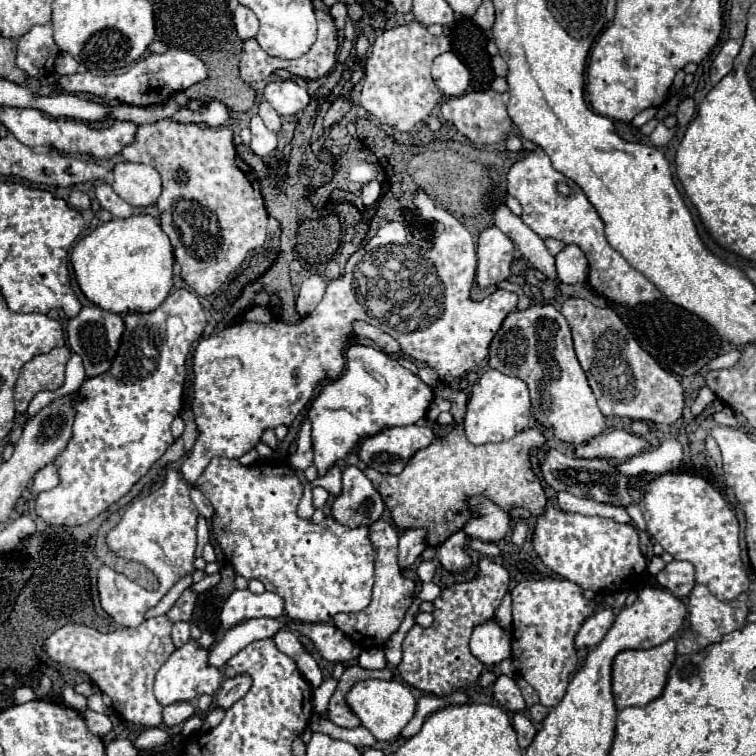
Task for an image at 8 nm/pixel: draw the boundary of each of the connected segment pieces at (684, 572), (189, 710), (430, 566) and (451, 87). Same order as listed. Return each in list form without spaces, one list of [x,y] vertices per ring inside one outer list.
[[[672,561],[656,575],[656,581],[674,597],[686,599],[694,587],[694,567],[688,561]]]
[[[174,703],[174,705],[164,707],[164,711],[162,711],[162,719],[164,719],[166,727],[180,725],[180,723],[188,721],[192,715],[194,715],[194,707],[190,703]]]
[[[420,561],[420,565],[418,565],[418,577],[424,581],[424,583],[428,583],[430,579],[432,579],[432,575],[434,575],[434,569],[436,569],[436,565],[432,563],[432,561]]]
[[[444,53],[434,59],[432,79],[444,97],[464,95],[470,88],[471,75],[454,53]]]

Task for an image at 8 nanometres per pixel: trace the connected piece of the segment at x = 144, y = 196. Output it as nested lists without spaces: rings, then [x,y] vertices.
[[[118,163],[114,167],[112,189],[132,207],[148,207],[158,201],[162,191],[160,175],[144,163]]]

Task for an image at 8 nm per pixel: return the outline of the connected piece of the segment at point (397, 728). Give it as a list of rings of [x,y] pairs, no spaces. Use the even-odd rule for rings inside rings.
[[[368,679],[356,683],[350,693],[346,695],[348,707],[358,715],[362,725],[380,741],[392,741],[400,735],[404,725],[414,717],[416,711],[416,699],[410,693],[410,689],[398,681],[378,681]]]

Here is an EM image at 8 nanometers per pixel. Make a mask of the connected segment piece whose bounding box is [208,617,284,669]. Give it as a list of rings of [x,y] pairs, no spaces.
[[[260,617],[260,619],[248,619],[242,621],[238,625],[234,625],[232,629],[228,629],[224,633],[224,637],[210,647],[208,653],[208,663],[212,667],[224,667],[228,663],[230,657],[234,657],[240,649],[244,649],[246,645],[250,645],[252,641],[258,639],[270,639],[276,635],[276,631],[280,631],[284,625],[278,619],[270,619],[270,617]]]

